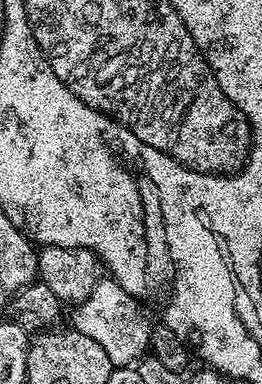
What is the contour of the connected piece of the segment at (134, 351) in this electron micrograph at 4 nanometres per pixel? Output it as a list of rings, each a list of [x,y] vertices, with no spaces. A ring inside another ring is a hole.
[[[112,278],[98,279],[95,290],[81,304],[72,309],[72,328],[79,334],[87,334],[94,342],[103,346],[107,358],[115,366],[133,366],[149,352],[149,333],[151,320],[145,317],[146,309],[119,282]]]

